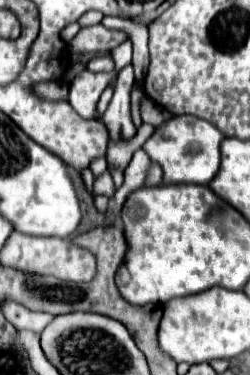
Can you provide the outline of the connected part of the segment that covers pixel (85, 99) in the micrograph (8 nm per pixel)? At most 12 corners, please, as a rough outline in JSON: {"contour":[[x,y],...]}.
{"contour":[[84,70],[68,102],[82,118],[96,118],[96,102],[116,74]]}

